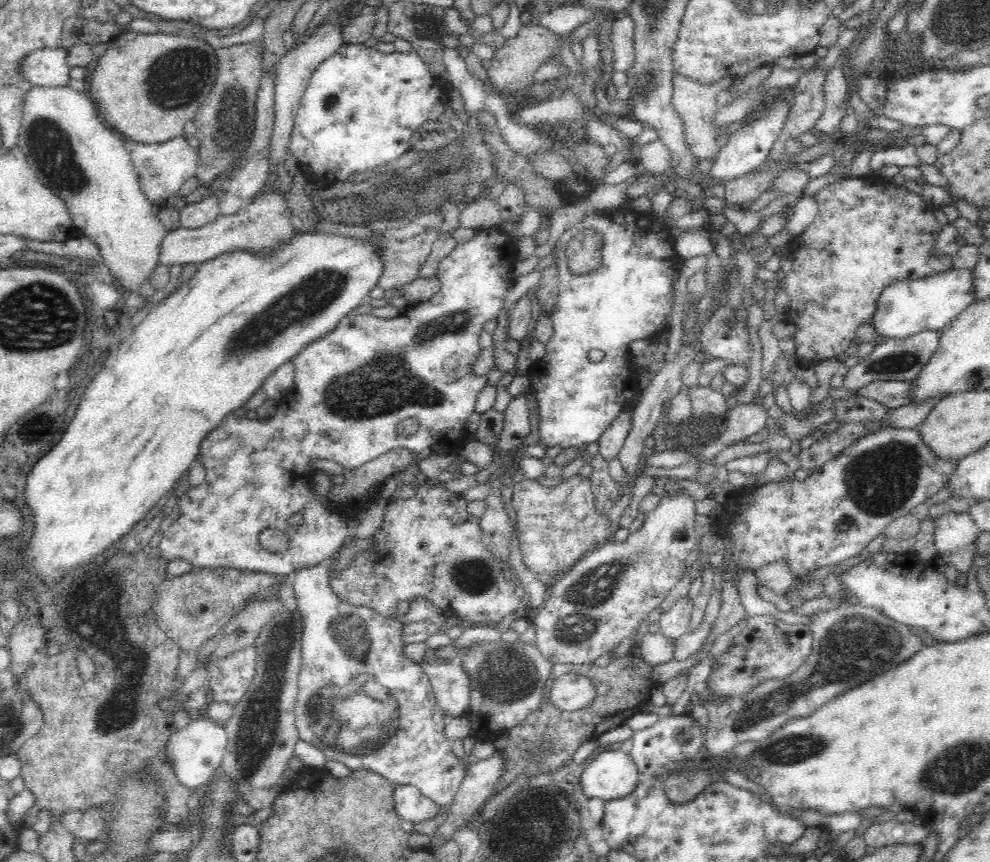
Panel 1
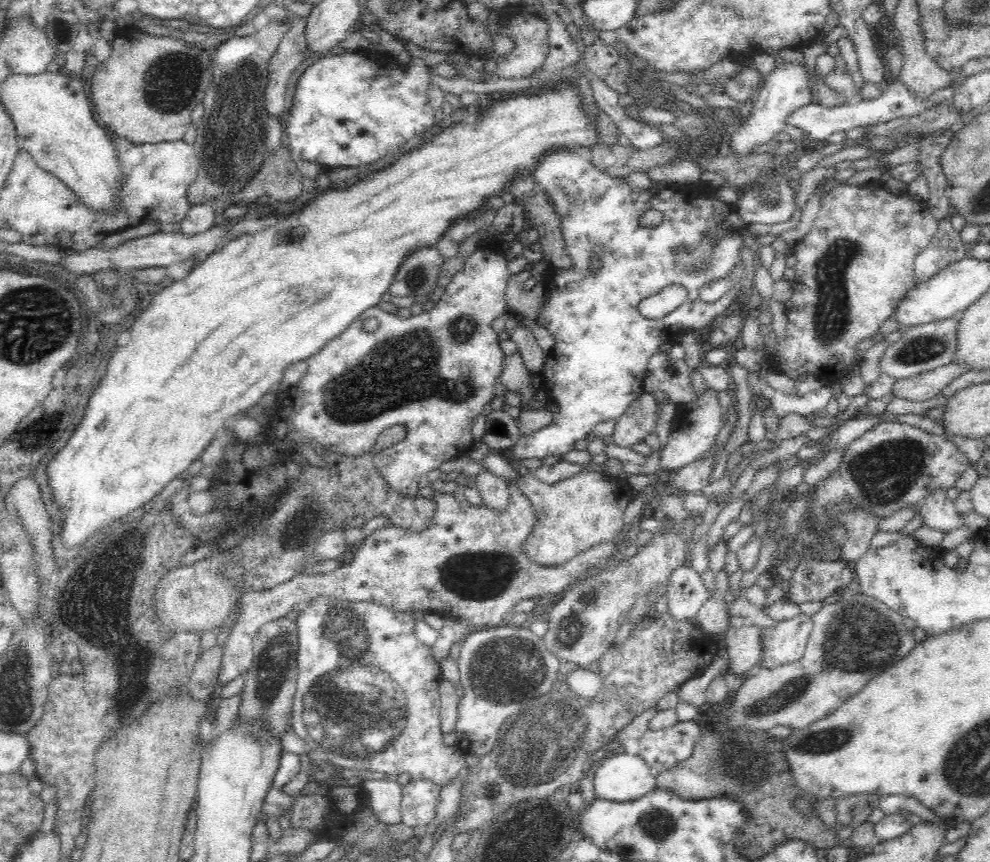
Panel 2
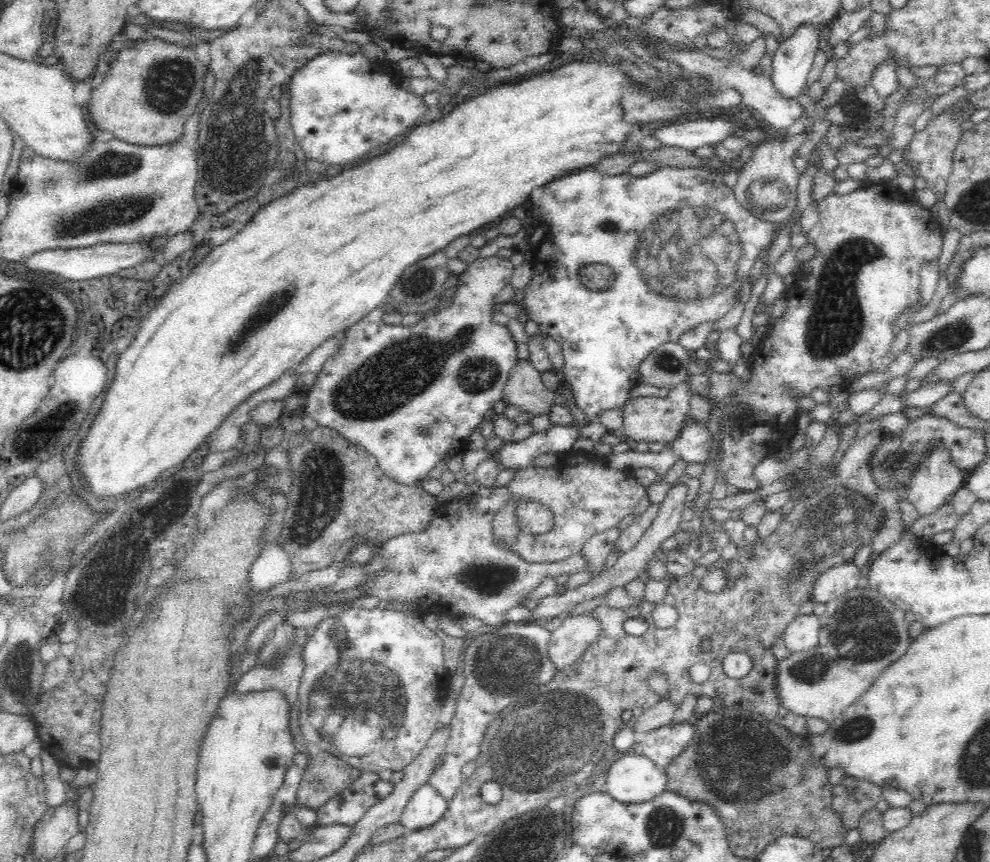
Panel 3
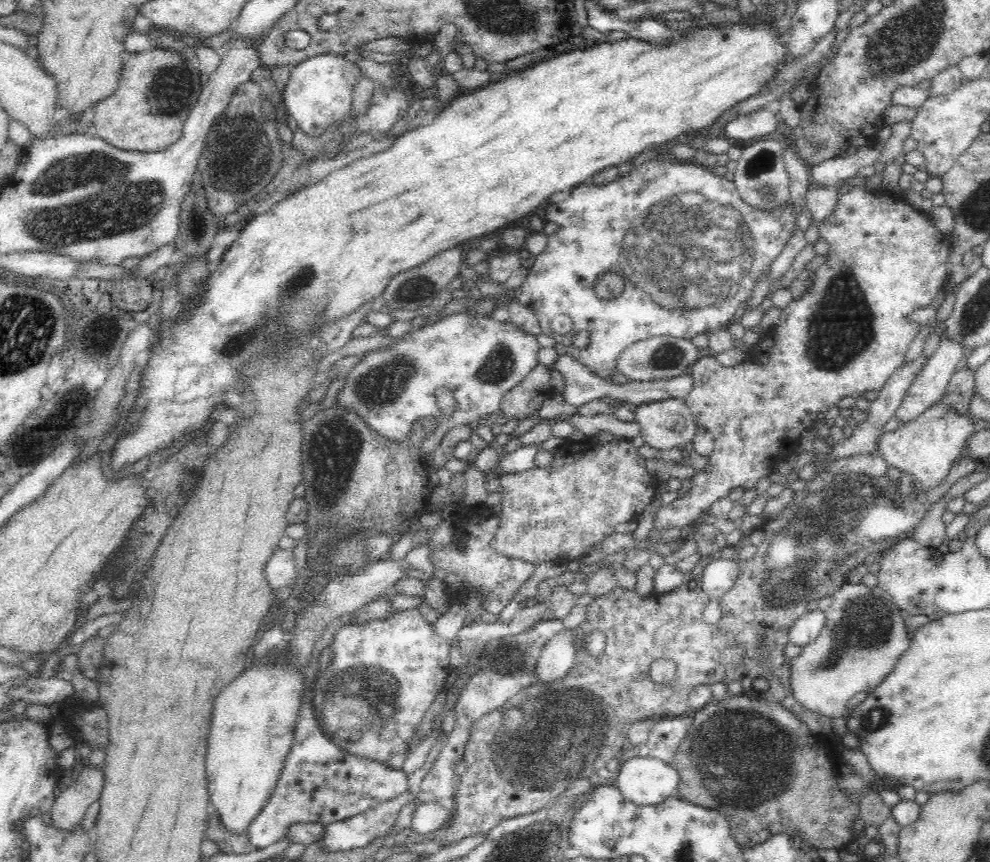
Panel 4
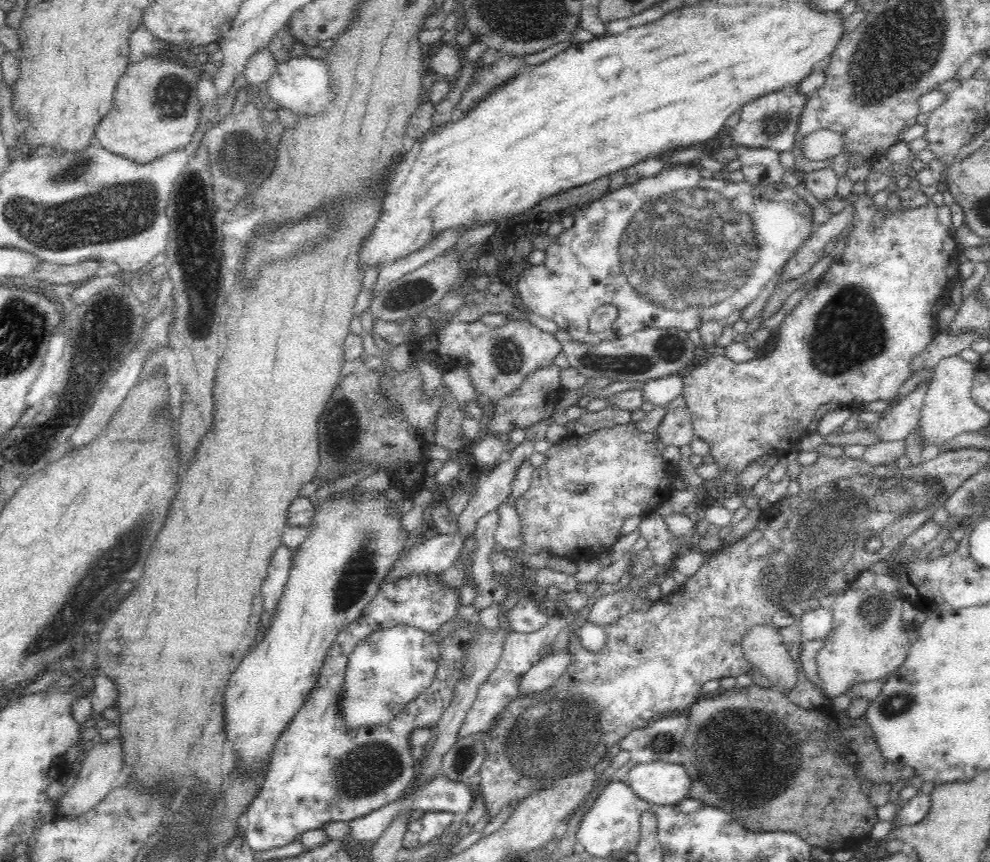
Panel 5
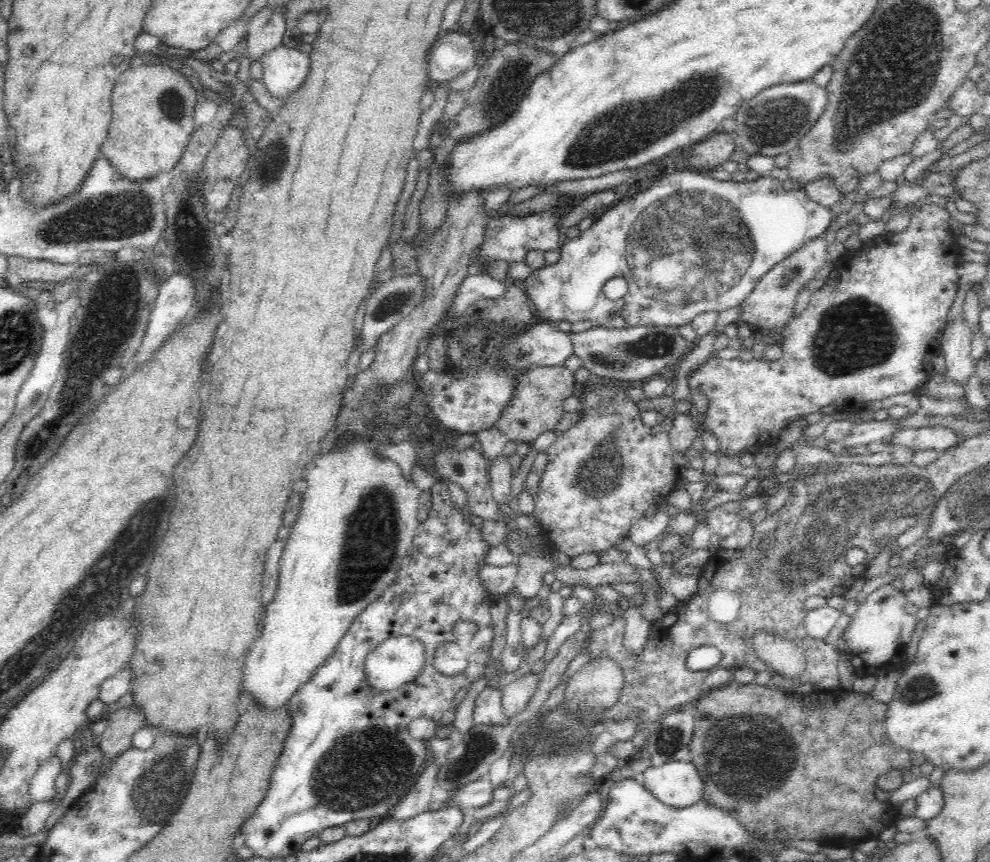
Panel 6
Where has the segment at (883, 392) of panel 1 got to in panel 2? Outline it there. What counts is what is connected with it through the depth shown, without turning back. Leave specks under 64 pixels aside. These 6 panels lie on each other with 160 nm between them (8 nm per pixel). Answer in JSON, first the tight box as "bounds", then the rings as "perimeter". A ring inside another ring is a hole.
{"bounds":[890,363,966,401],"perimeter":[[[948,363],[934,370],[914,374],[908,378],[896,379],[890,388],[892,398],[900,397],[911,401],[923,401],[940,394],[956,376],[964,374],[966,367],[958,363]]]}

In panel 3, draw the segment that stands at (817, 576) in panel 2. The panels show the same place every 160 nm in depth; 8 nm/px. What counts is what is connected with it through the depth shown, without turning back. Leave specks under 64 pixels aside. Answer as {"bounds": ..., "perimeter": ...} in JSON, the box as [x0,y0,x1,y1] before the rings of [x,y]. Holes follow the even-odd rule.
{"bounds":[811,562,864,603],"perimeter":[[[846,562],[841,566],[834,566],[822,572],[811,594],[811,602],[814,603],[828,603],[846,594],[849,590],[856,589],[859,579],[862,577],[864,571],[860,570],[858,566],[851,562]]]}

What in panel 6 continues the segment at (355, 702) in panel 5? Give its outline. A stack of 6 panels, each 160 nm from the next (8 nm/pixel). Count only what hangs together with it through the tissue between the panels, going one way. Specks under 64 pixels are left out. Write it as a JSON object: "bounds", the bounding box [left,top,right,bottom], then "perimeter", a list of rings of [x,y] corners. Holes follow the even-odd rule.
{"bounds":[364,636,424,695],"perimeter":[[[394,636],[376,644],[376,648],[364,658],[364,665],[369,689],[376,692],[376,695],[380,692],[393,691],[416,682],[416,678],[424,670],[424,646],[413,636]]]}

